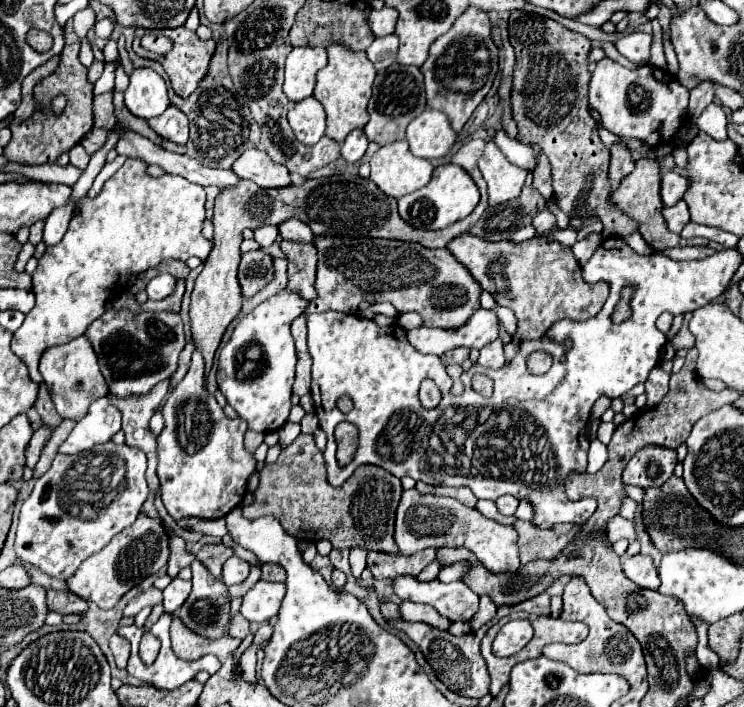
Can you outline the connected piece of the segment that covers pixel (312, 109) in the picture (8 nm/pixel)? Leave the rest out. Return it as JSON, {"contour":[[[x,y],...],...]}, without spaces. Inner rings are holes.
{"contour":[[[306,97],[288,111],[290,127],[296,135],[296,139],[304,145],[314,145],[324,137],[324,107],[320,107],[320,101],[314,97]]]}

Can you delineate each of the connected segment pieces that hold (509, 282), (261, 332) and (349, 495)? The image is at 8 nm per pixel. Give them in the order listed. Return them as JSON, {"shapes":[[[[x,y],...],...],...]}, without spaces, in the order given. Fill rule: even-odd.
{"shapes":[[[[466,233],[452,239],[446,249],[470,271],[482,289],[492,293],[500,307],[514,311],[518,329],[512,341],[516,343],[522,339],[540,339],[558,319],[586,321],[594,317],[608,299],[608,285],[584,283],[582,269],[574,259],[572,249],[546,237],[534,237],[514,245],[510,241],[488,243]]],[[[284,289],[254,307],[248,315],[240,319],[240,323],[234,327],[234,333],[230,341],[224,345],[218,357],[218,373],[216,381],[220,391],[226,395],[226,401],[238,417],[242,417],[250,429],[258,433],[270,433],[278,431],[290,413],[290,397],[292,397],[292,385],[294,385],[294,367],[296,367],[296,351],[294,351],[294,339],[290,337],[290,323],[302,315],[308,307],[308,301],[300,299],[300,293]],[[252,345],[258,345],[262,349],[262,363],[260,371],[256,373],[244,373],[244,351]]],[[[298,435],[296,441],[284,449],[276,463],[266,463],[264,471],[260,473],[260,485],[254,491],[256,501],[242,509],[246,519],[256,519],[264,515],[274,515],[284,531],[300,541],[320,541],[328,539],[334,549],[352,549],[352,547],[364,547],[368,551],[384,551],[384,553],[400,553],[394,541],[394,519],[396,519],[396,507],[402,495],[400,479],[390,475],[386,469],[376,465],[362,465],[354,471],[354,475],[342,485],[332,487],[326,481],[326,467],[322,451],[318,451],[312,435]]]]}

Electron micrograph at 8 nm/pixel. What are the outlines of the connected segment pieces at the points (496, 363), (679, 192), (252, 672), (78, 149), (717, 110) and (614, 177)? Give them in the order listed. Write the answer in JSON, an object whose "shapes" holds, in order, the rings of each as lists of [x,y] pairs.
{"shapes":[[[[500,339],[488,343],[486,347],[480,349],[480,359],[478,359],[478,363],[480,363],[482,367],[498,369],[498,367],[504,365],[504,361],[506,361],[506,359],[504,359],[504,351],[502,351],[502,341],[500,341]]],[[[674,171],[660,173],[660,195],[666,207],[676,205],[676,201],[684,197],[686,189],[688,189],[688,181],[680,173],[674,173]]],[[[256,645],[249,646],[240,658],[240,666],[242,668],[242,677],[243,679],[252,684],[256,685],[259,683],[259,680],[256,675],[256,659],[257,651],[259,647]]],[[[76,145],[68,155],[70,155],[70,163],[72,163],[74,167],[82,169],[82,171],[84,171],[84,167],[86,167],[88,161],[90,161],[90,155],[84,151],[82,145]]],[[[708,105],[702,111],[702,115],[696,119],[696,127],[718,141],[724,141],[728,137],[726,125],[728,125],[728,119],[726,119],[726,113],[722,111],[720,105]]],[[[622,143],[620,145],[612,145],[610,153],[612,153],[612,159],[610,159],[610,173],[608,173],[608,177],[610,177],[612,187],[616,189],[620,185],[620,181],[634,169],[634,159],[632,159],[628,147],[622,145]]]]}

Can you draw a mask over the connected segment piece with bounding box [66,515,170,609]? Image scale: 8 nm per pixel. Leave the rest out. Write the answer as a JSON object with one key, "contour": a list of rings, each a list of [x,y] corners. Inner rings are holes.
{"contour":[[[138,515],[132,527],[116,535],[116,539],[112,539],[102,551],[90,555],[78,567],[78,571],[70,579],[66,579],[66,585],[68,591],[78,595],[80,599],[94,601],[100,609],[112,609],[126,591],[140,585],[146,577],[158,573],[168,563],[168,555],[170,555],[168,535],[164,531],[162,521]]]}

